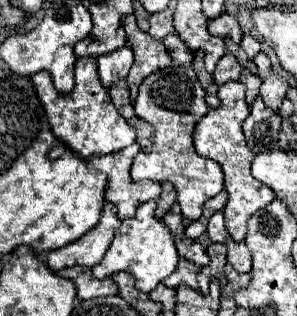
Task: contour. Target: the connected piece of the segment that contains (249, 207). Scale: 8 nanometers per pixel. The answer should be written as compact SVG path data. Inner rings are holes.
M239 80L237 82L227 82L219 88L217 96L221 100L221 106L215 108L215 110L209 110L197 122L197 128L193 132L193 140L195 140L197 154L219 162L223 172L225 172L225 190L229 192L229 202L223 210L225 226L227 226L227 230L229 230L229 234L235 242L243 242L245 232L247 232L249 216L253 216L257 210L261 210L269 202L273 202L275 192L271 192L271 188L267 188L263 182L259 182L251 176L251 162L253 162L255 154L247 146L243 130L241 130L243 120L249 116L249 104L245 102L243 84Z

